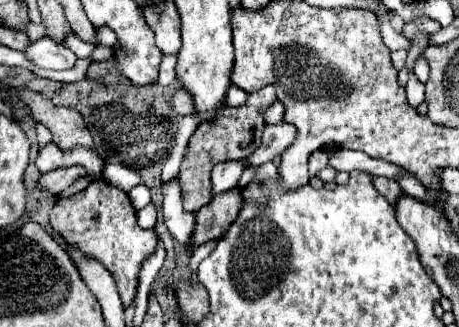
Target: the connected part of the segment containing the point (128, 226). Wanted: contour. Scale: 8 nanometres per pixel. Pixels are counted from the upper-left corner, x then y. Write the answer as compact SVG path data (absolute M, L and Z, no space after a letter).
M94 180L90 186L74 196L60 198L50 212L52 228L70 244L76 244L82 252L100 260L112 274L124 308L130 306L138 284L138 272L142 260L156 246L156 232L142 230L136 222L136 210L126 192L108 184L106 180Z

